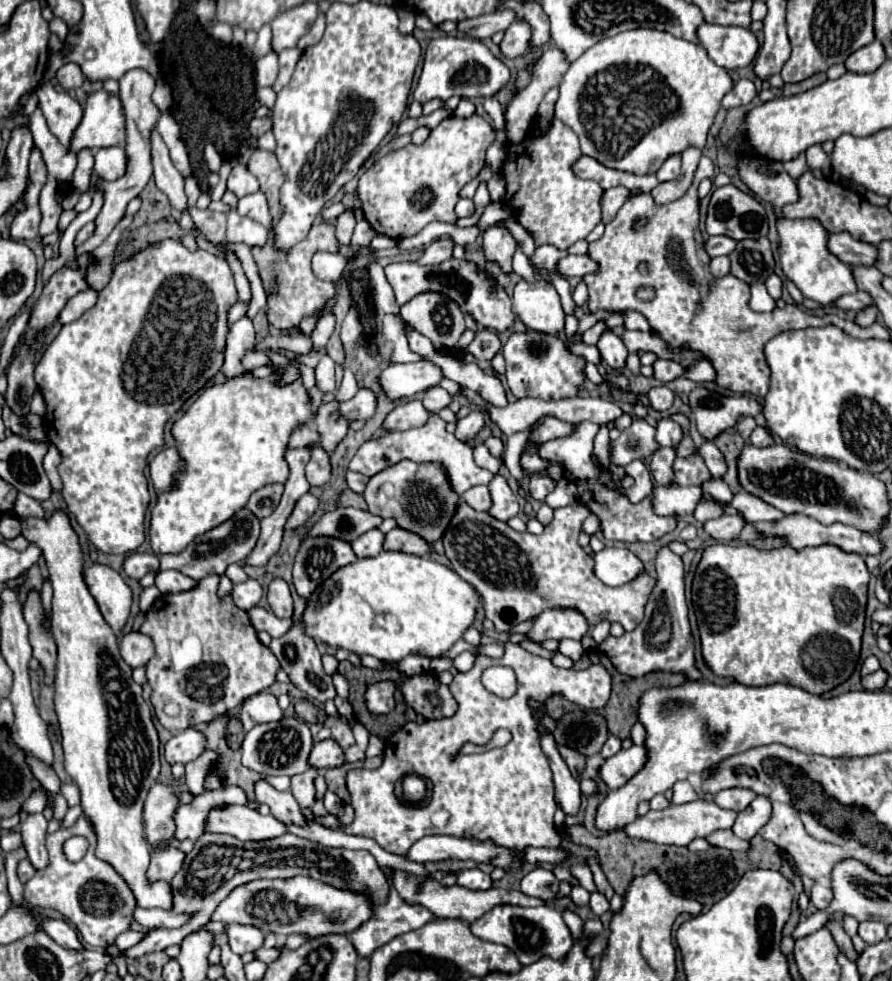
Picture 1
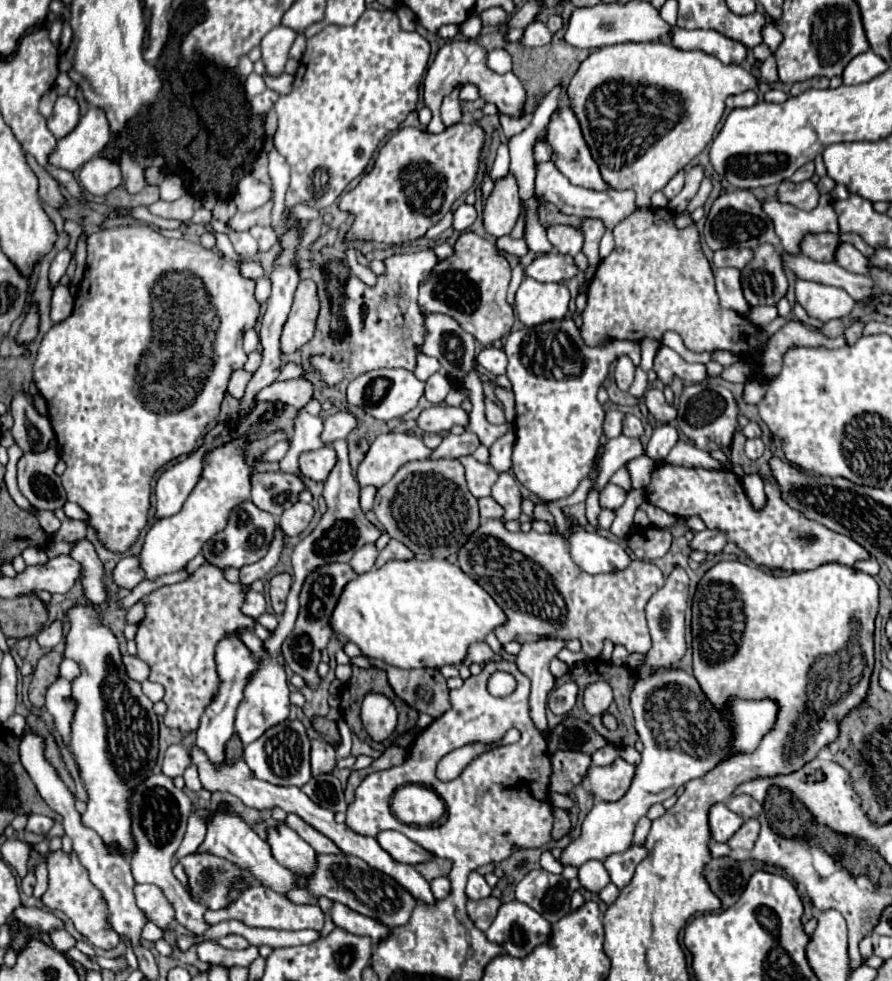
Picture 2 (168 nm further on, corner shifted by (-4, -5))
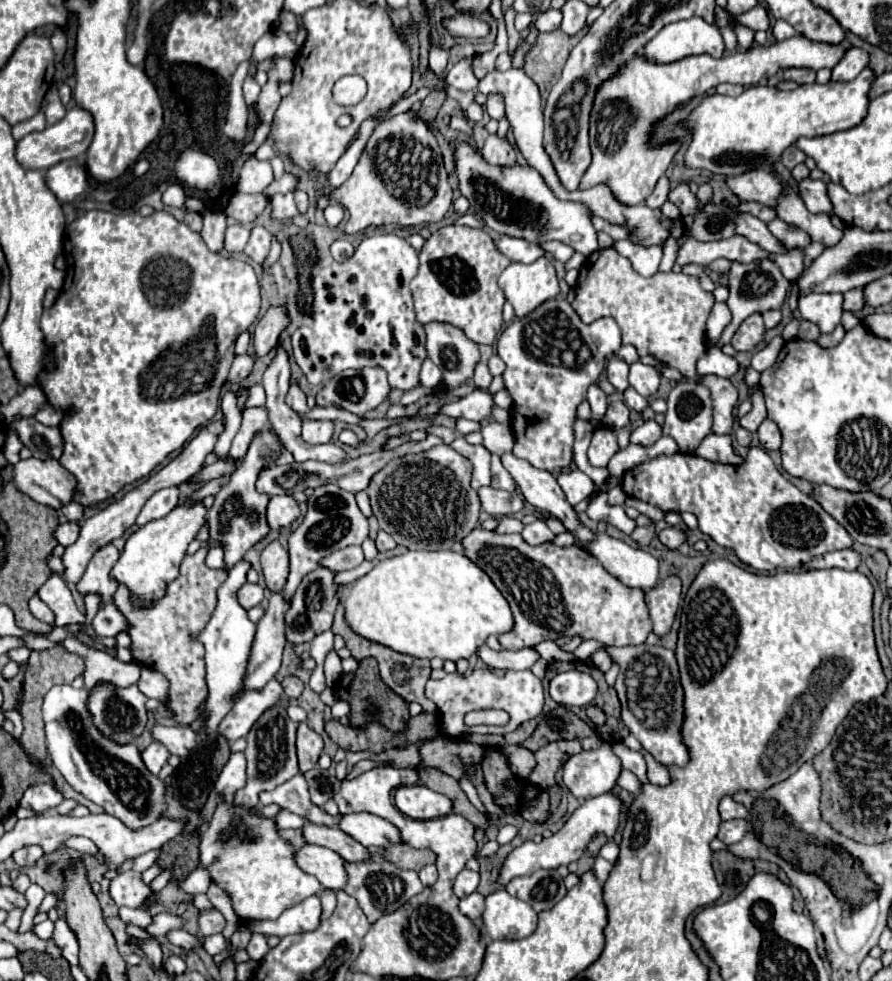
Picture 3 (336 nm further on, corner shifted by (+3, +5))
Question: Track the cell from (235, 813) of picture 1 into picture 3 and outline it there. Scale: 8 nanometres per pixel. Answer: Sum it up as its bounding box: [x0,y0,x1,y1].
[294,843,348,891]

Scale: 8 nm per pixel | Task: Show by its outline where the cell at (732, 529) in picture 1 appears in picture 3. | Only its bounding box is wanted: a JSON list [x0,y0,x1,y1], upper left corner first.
[658,527,688,549]

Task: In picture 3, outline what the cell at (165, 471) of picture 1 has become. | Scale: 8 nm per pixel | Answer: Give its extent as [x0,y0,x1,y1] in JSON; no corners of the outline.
[136,487,180,527]

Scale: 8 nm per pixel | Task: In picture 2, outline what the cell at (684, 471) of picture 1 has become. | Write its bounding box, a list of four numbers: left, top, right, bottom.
[645,463,869,571]

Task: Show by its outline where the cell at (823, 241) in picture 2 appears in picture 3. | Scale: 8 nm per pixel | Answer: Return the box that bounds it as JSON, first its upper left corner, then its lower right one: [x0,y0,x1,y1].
[768,217,812,249]

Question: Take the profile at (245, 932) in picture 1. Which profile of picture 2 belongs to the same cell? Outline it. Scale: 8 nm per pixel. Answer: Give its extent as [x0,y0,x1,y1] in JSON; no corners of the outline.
[217,935,249,949]

